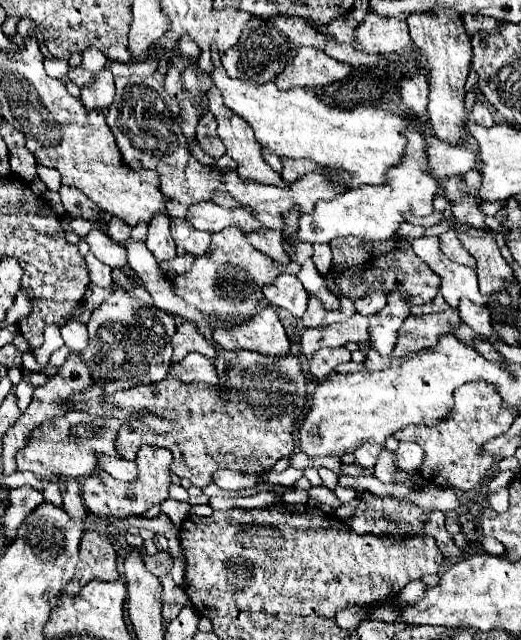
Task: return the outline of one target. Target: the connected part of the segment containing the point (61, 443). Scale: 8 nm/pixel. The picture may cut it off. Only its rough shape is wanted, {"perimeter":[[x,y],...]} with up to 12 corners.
{"perimeter":[[71,410],[35,430],[17,468],[53,480],[121,458],[125,422]]}

